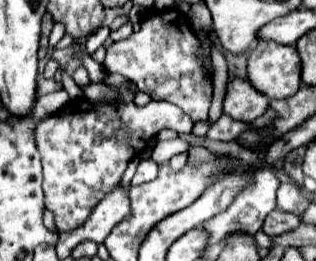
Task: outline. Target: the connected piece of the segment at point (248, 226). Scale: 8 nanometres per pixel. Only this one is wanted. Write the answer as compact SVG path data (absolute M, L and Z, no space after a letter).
M272 170L256 172L256 186L244 190L232 206L216 218L210 218L202 228L210 232L210 244L224 240L228 232L250 232L256 234L262 228L264 218L276 208L276 190L280 182Z

